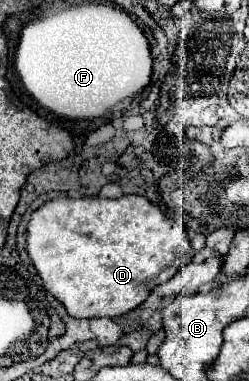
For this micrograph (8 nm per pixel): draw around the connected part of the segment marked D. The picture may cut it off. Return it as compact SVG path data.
M123 195L119 199L105 197L57 197L43 203L31 217L27 227L27 253L43 279L43 287L53 293L69 311L81 319L119 317L137 309L149 293L173 277L191 257L193 247L181 221L169 219L147 197Z

